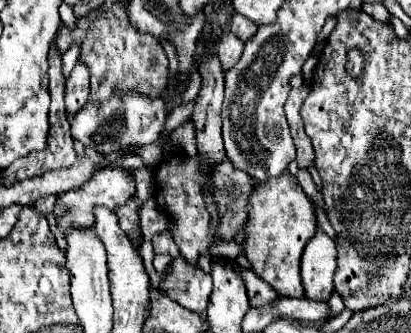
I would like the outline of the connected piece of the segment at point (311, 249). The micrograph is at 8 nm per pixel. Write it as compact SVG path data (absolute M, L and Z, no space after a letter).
M318 228L314 238L306 244L300 268L306 298L328 300L334 290L332 276L336 270L336 242L324 230Z

